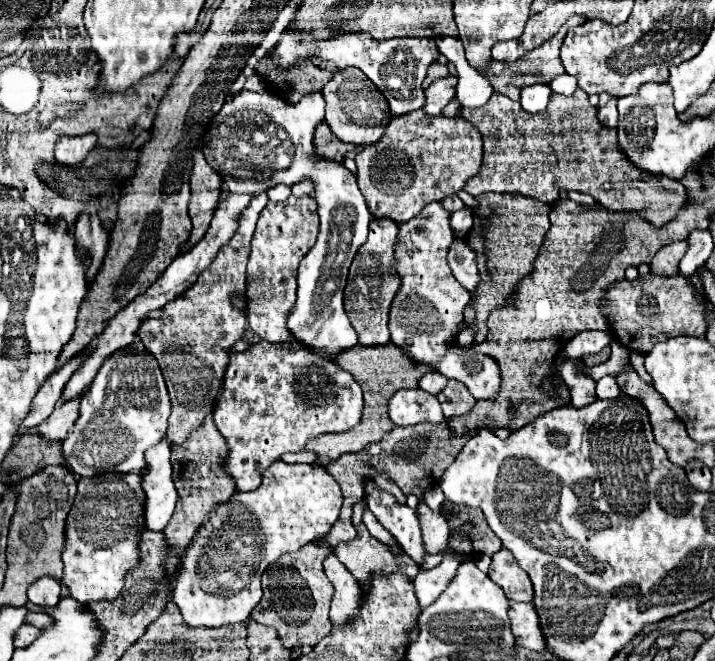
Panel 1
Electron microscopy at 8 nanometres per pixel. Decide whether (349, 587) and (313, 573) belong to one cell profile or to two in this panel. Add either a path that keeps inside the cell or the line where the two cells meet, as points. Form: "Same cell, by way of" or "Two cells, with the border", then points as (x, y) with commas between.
Two cells, with the border (332, 553), (324, 561), (325, 574), (334, 588), (333, 599), (330, 605), (330, 621), (332, 625)

